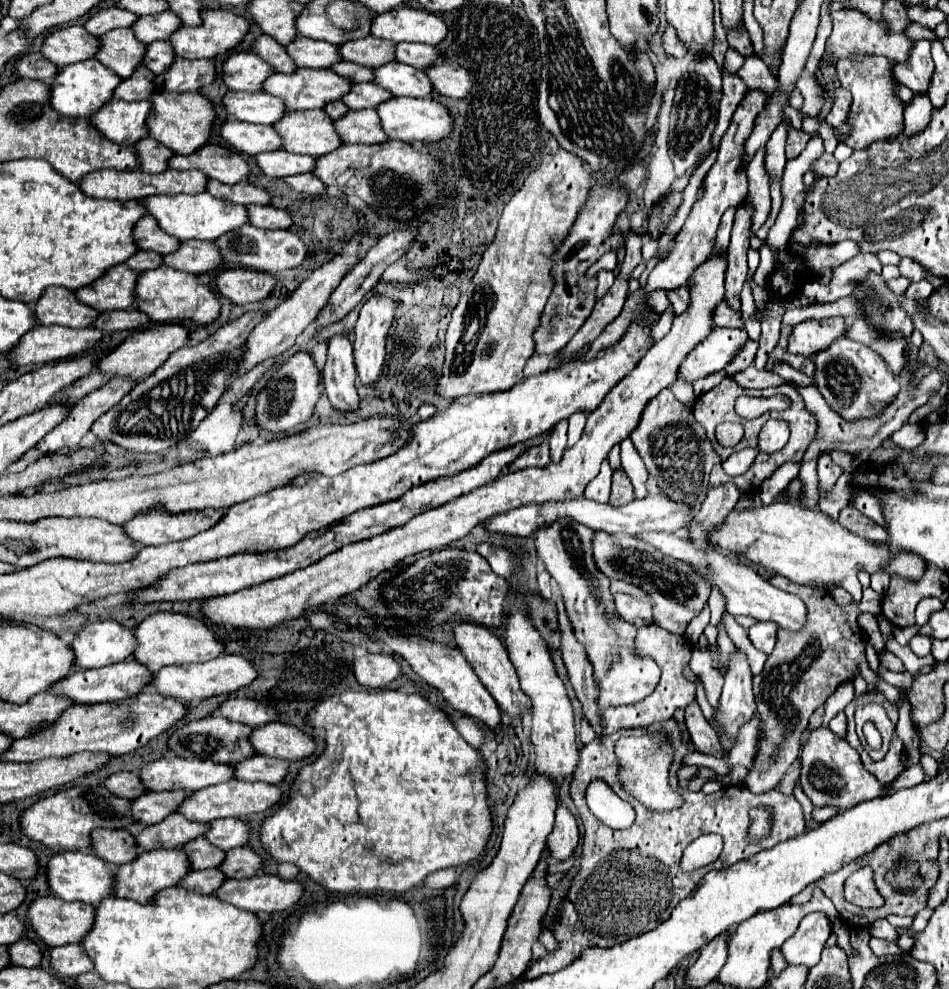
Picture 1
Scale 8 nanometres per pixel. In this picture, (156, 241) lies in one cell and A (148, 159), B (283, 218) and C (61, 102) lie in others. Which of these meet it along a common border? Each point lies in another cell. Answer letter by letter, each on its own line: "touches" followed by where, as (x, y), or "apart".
A: apart
B: apart
C: apart

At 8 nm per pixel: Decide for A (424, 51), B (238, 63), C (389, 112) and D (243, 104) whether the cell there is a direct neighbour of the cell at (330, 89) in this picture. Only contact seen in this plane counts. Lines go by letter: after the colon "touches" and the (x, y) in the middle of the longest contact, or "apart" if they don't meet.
A: apart
B: touches (264, 80)
C: apart
D: touches (276, 97)

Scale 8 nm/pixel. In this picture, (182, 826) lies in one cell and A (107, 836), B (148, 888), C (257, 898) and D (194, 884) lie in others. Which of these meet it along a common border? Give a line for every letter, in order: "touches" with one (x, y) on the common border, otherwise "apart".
A: touches (136, 844)
B: touches (159, 848)
C: apart
D: apart

